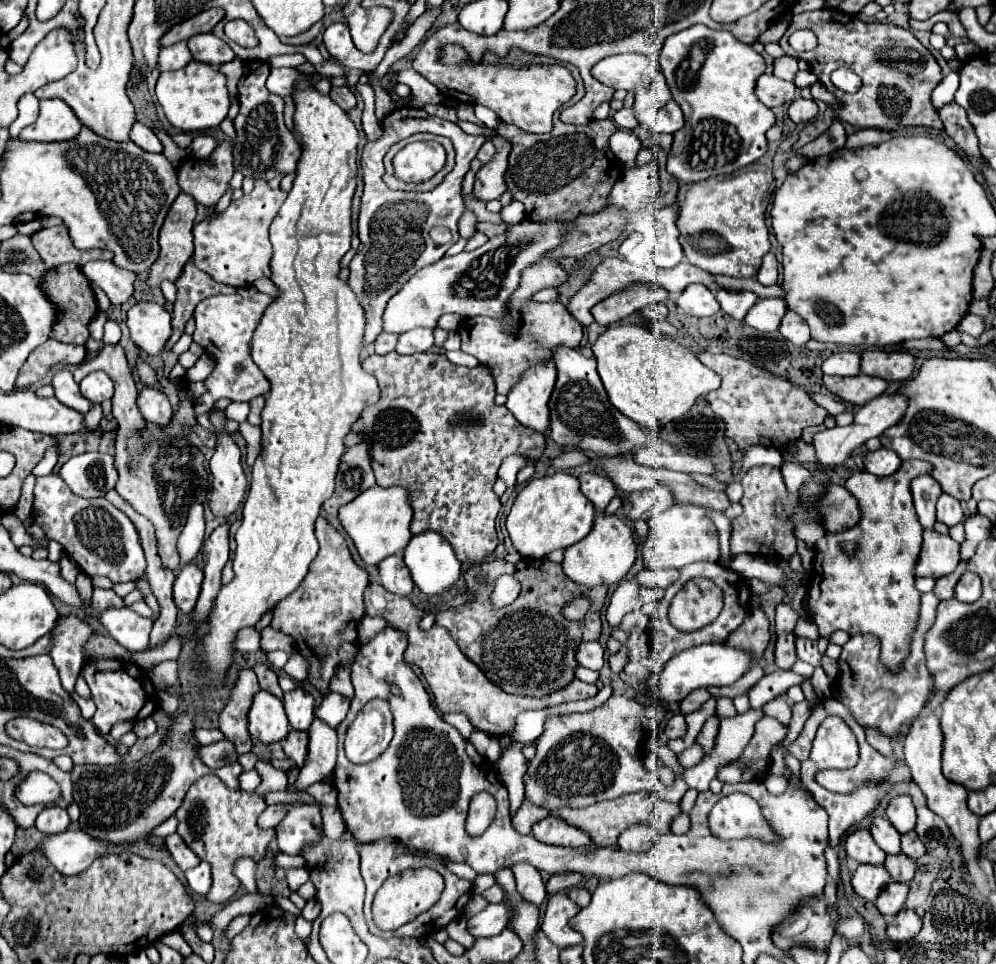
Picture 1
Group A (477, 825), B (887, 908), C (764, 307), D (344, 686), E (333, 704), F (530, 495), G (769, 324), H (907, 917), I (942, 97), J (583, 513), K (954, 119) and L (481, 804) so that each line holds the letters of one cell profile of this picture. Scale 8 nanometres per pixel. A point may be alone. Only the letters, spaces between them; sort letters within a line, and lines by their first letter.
A L
B
C G
D
E
F J
H
I
K

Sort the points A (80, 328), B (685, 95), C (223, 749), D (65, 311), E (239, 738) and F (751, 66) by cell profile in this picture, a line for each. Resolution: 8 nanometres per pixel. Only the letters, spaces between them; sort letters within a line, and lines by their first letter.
A D
B F
C
E

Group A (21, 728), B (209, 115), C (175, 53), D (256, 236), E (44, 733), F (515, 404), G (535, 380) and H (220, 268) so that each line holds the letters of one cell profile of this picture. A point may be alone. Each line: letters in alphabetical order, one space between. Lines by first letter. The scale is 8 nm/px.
A E
B
C
D H
F G

